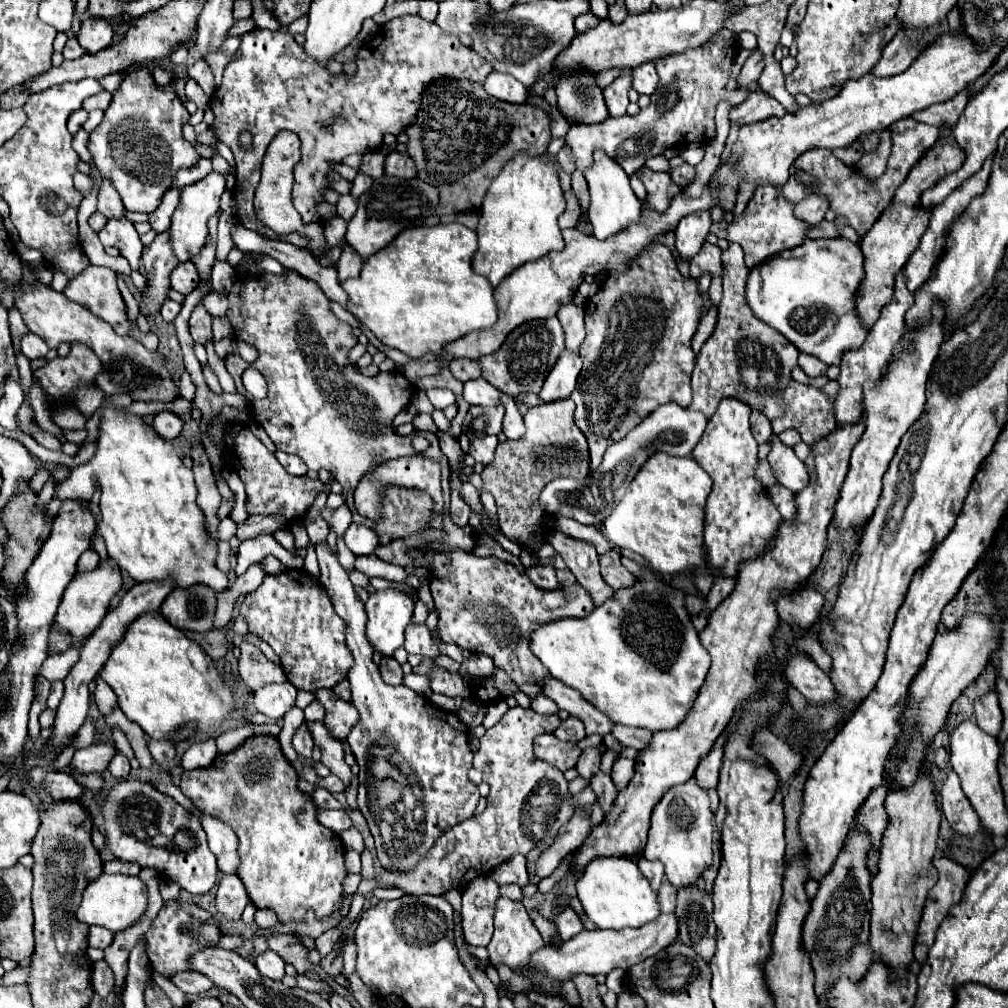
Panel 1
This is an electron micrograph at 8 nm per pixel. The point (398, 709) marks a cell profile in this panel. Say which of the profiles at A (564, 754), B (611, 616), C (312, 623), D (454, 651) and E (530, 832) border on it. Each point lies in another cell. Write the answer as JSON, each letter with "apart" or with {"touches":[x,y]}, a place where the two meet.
{"A":"apart","B":"apart","C":{"touches":[343,621]},"D":"apart","E":{"touches":[429,850]}}

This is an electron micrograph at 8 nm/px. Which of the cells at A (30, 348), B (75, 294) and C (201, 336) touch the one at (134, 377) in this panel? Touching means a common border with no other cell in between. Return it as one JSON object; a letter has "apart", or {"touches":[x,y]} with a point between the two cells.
{"A":{"touches":[40,337]},"B":{"touches":[94,314]},"C":"apart"}

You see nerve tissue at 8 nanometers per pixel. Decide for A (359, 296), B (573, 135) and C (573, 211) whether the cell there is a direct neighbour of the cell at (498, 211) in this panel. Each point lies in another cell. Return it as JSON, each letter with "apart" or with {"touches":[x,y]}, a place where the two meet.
{"A":{"touches":[473,268]},"B":"apart","C":{"touches":[563,211]}}

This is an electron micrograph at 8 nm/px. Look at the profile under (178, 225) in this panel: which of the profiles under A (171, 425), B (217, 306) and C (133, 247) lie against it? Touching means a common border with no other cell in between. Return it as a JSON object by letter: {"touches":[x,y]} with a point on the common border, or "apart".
{"A":"apart","B":"apart","C":"apart"}

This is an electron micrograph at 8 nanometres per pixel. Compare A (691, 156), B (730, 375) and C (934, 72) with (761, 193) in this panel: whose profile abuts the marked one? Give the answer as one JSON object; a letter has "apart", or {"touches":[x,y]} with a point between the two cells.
{"A":"apart","B":{"touches":[743,253]},"C":{"touches":[769,183]}}

